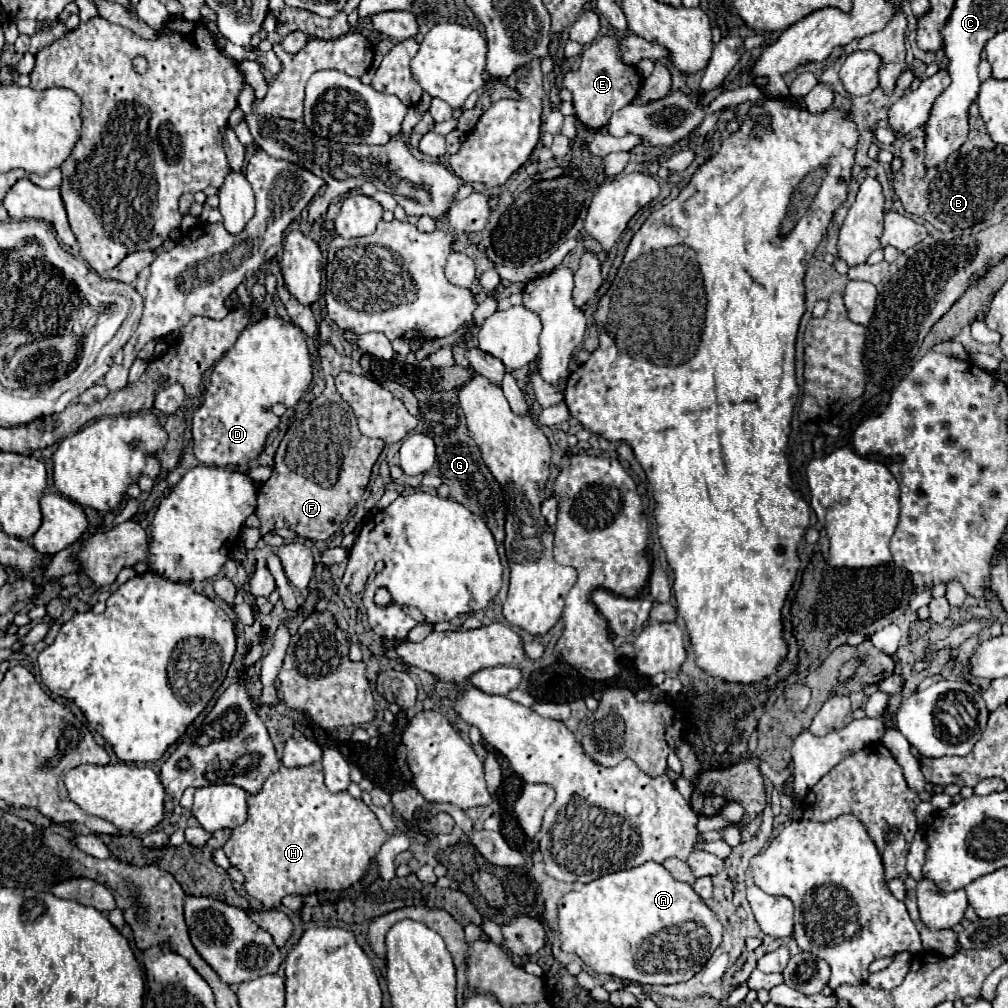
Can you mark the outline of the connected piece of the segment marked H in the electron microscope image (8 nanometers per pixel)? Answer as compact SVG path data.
M310 764L304 768L280 766L262 786L258 794L248 796L248 820L232 830L232 836L224 844L224 852L232 866L236 866L244 878L244 890L258 902L274 908L286 894L312 894L320 890L344 890L358 882L372 858L380 852L390 834L382 828L376 814L358 798L348 792L328 792L324 786L322 764Z

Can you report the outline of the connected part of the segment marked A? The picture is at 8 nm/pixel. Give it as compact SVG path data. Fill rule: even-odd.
M656 862L602 876L580 890L568 892L558 904L560 944L564 952L576 954L592 974L608 974L638 984L678 984L690 980L704 968L722 942L722 922L704 904L690 884L678 882Z

